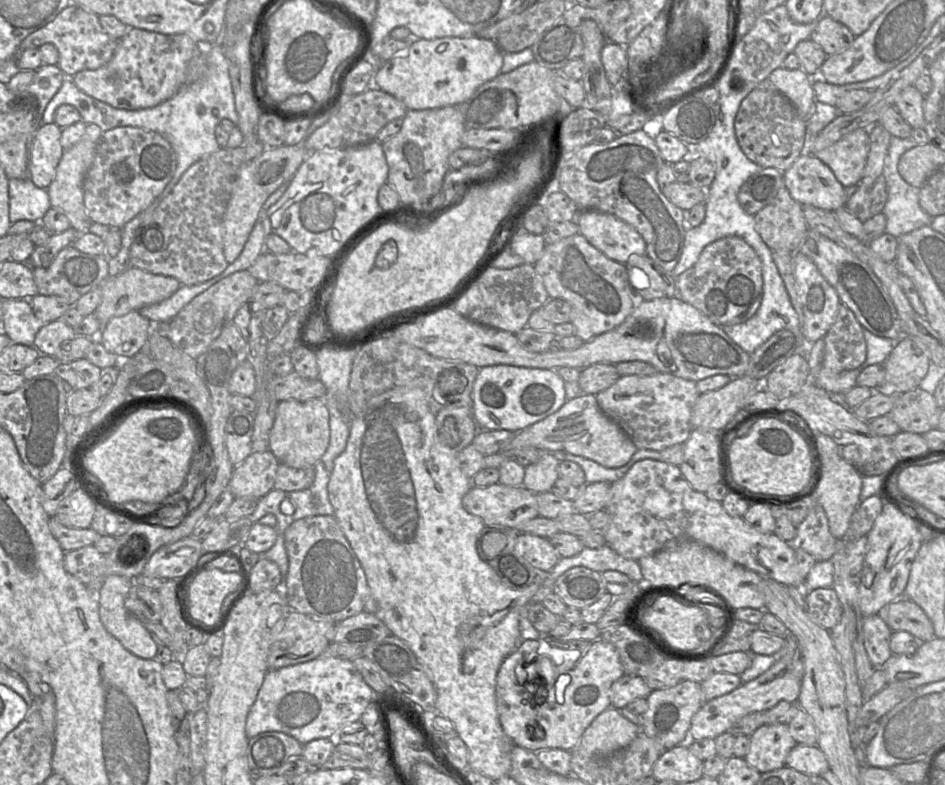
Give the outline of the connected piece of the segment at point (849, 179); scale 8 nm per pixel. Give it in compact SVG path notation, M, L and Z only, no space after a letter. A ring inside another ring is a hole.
M870 127L858 128L831 146L811 153L823 161L844 186L854 186L861 180L869 149Z

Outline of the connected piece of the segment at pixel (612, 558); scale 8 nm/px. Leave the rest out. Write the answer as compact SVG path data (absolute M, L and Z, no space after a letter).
M608 545L591 549L585 547L579 554L560 558L558 563L548 573L543 573L543 582L531 602L542 603L543 599L553 592L556 580L573 567L587 567L599 573L618 571L626 574L635 583L643 580L642 571L637 560L627 559Z

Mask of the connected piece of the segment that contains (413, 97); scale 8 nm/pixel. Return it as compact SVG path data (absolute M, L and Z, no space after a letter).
M478 36L418 39L401 53L382 63L374 82L380 89L402 102L408 110L425 110L455 106L468 100L477 88L501 73L503 51L496 41Z

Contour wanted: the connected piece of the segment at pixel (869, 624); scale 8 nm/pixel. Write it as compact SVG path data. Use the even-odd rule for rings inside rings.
M878 614L863 618L864 647L874 667L882 666L891 656L893 631Z

